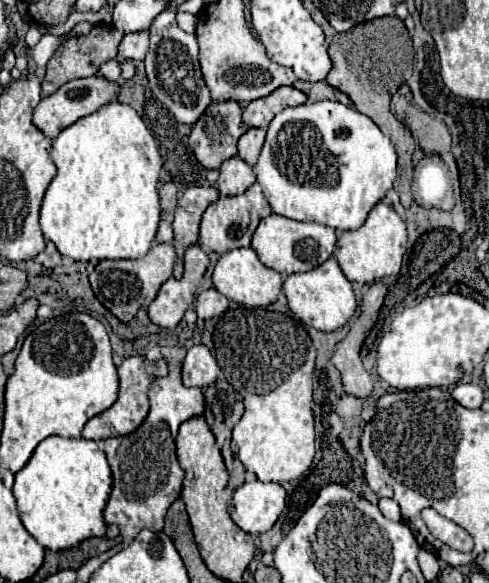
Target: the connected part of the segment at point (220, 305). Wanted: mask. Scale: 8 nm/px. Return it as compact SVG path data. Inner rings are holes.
M216 288L200 292L196 298L196 304L194 304L198 318L202 318L202 320L208 320L208 318L222 314L226 308L228 308L228 298L222 296Z

